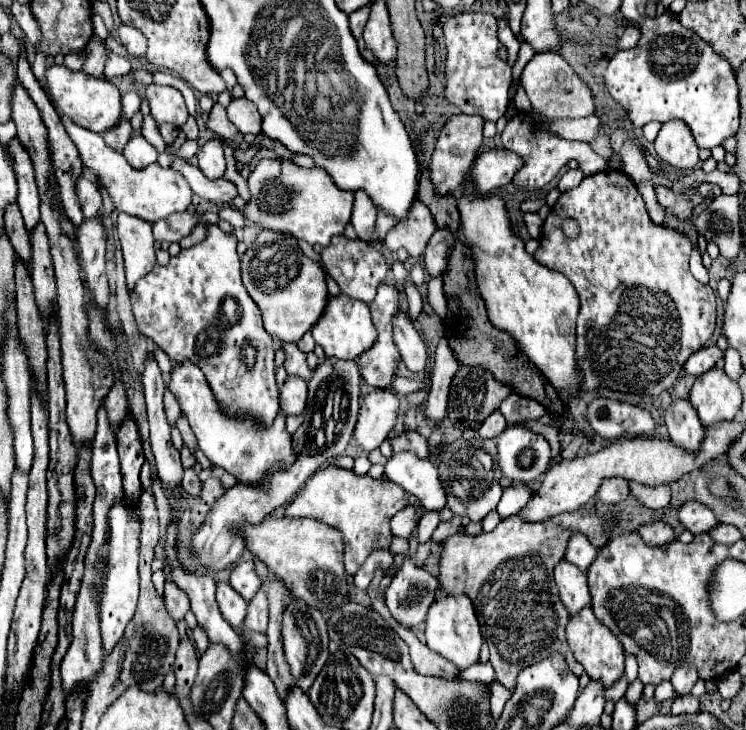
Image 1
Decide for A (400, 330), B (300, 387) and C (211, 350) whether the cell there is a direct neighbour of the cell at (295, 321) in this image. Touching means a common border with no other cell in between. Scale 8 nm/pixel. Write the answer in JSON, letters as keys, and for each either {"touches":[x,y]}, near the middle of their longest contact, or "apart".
{"A":"apart","B":"apart","C":{"touches":[254,302]}}

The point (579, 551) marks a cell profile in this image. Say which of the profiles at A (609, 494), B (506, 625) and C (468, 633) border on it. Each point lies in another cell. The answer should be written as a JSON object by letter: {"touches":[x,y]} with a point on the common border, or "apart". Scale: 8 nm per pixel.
{"A":"apart","B":{"touches":[579,534]},"C":"apart"}

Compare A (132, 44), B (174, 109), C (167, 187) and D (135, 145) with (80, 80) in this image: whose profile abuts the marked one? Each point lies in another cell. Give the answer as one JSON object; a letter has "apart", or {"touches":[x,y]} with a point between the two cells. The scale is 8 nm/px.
{"A":"apart","B":"apart","C":{"touches":[79,124]},"D":"apart"}

